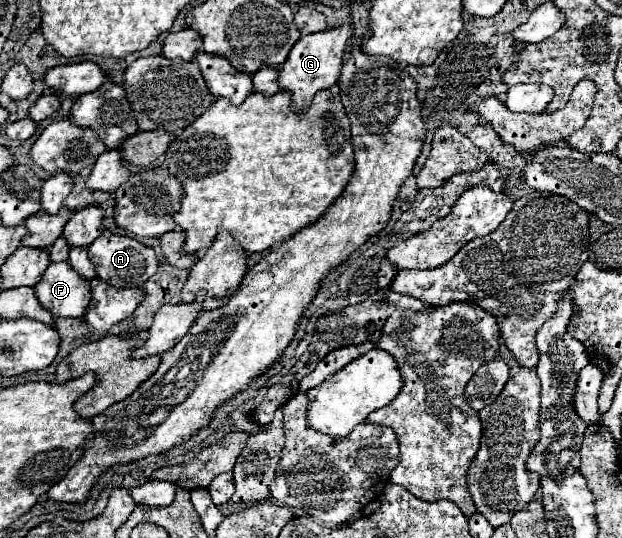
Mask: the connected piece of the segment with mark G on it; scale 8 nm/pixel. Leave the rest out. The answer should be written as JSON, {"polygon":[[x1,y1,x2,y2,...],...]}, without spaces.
{"polygon":[[344,24,340,28,302,36,292,46,286,62,278,70,278,84,282,90,292,92,292,110,294,112,304,112,310,106,310,102,318,90,324,90,324,88,330,88,332,84,336,84,336,80,340,76,340,68,342,68,342,54,346,50,346,40,352,34,354,34,352,26]]}

